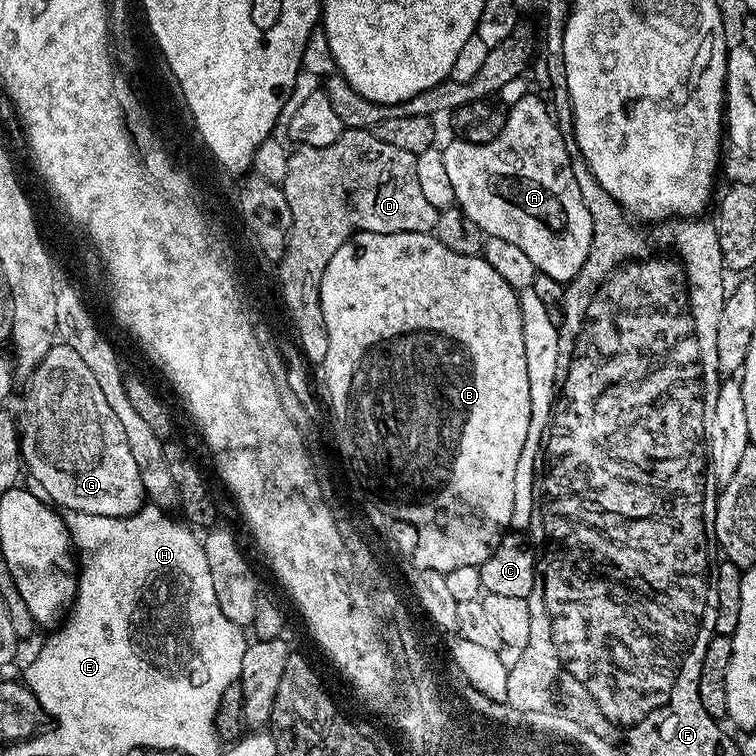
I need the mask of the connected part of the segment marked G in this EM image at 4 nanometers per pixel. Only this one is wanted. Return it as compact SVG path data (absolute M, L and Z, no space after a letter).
M55 343L49 353L42 358L30 379L32 385L32 405L28 408L28 425L23 425L20 438L20 454L23 467L44 487L47 499L69 513L85 512L91 516L134 516L146 504L146 493L142 474L138 472L138 462L130 452L130 442L122 430L122 422L110 410L98 378L82 362L78 350Z

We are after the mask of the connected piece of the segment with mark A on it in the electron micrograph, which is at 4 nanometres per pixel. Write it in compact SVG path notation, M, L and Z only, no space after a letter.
M524 96L512 109L510 107L507 109L502 134L498 134L498 138L494 138L489 144L471 144L456 138L453 139L453 144L443 145L442 148L444 161L446 162L446 174L450 177L450 186L454 186L456 204L467 214L470 222L478 225L483 230L485 237L493 236L494 238L503 238L505 242L514 242L514 246L518 246L526 254L526 258L530 258L530 262L534 262L539 275L554 278L563 285L572 280L574 274L578 274L578 270L582 268L582 262L586 262L586 254L590 254L590 242L592 241L590 210L586 210L586 202L582 202L578 182L574 179L574 170L570 170L570 158L566 154L564 137L565 133L560 132L559 126L552 121L547 106L536 96Z

